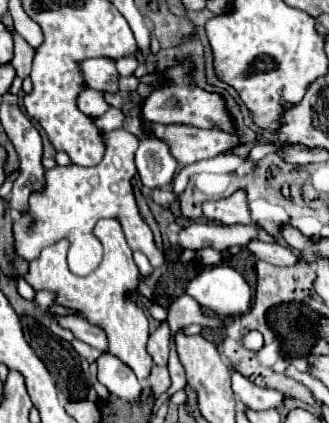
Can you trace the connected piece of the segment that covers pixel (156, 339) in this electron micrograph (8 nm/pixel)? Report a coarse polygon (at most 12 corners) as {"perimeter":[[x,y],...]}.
{"perimeter":[[168,324],[150,336],[154,364],[168,364]]}

